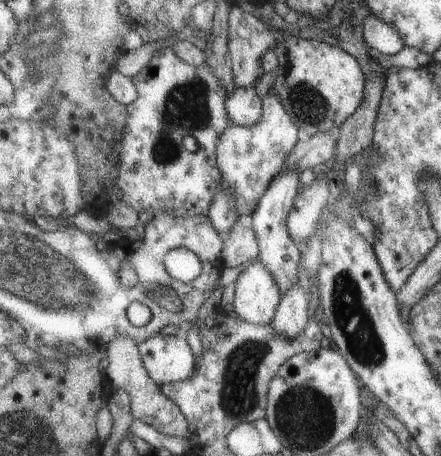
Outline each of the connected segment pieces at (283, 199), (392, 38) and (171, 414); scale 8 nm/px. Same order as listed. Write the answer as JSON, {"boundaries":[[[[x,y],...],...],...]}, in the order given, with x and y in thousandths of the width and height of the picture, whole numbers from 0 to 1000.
{"boundaries":[[[[646,373],[637,377],[592,439],[592,447],[583,465],[569,476],[567,493],[583,509],[583,524],[592,535],[592,557],[585,570],[596,570],[596,579],[605,579],[605,588],[615,588],[615,596],[624,596],[624,614],[633,618],[633,632],[646,640],[673,618],[678,601],[678,575],[685,575],[685,557],[673,535],[660,526],[653,504],[653,487],[660,456],[667,454],[669,434],[678,425],[678,382],[689,373]]],[[[844,24],[825,44],[825,83],[830,96],[873,123],[891,123],[921,105],[921,90],[914,88],[905,66],[864,44]]],[[[270,737],[252,746],[240,776],[249,794],[240,820],[252,849],[259,855],[279,851],[288,857],[297,875],[295,901],[302,917],[324,921],[383,956],[431,958],[431,934],[420,908],[392,877],[370,864],[361,842],[340,829],[338,816],[329,809],[315,757],[297,737]]]]}

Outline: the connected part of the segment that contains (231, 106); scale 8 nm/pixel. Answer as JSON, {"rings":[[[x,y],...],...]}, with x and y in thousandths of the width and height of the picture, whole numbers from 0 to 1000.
{"rings":[[[574,189],[535,191],[528,202],[519,202],[512,237],[533,274],[574,276],[596,254],[594,217]]]}

